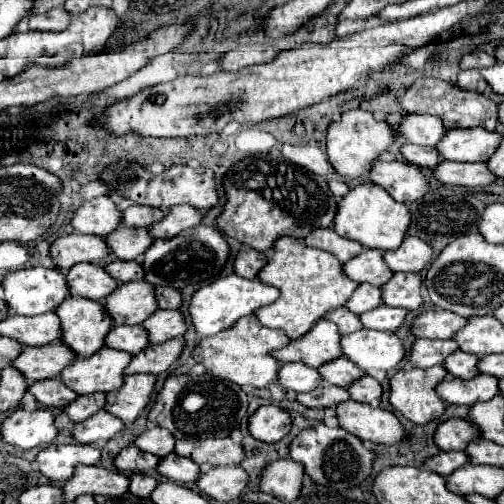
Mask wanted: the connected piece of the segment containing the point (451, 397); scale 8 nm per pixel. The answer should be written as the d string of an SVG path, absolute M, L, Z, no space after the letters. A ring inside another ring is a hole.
M477 374L475 378L469 380L459 380L459 378L445 378L437 386L437 396L445 398L447 404L465 404L471 406L473 402L479 400L489 400L493 394L497 394L497 378L487 376L487 374Z

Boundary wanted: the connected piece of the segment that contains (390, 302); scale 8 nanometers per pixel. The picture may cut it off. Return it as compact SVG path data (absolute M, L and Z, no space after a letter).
M397 272L381 286L381 300L385 306L417 310L421 306L421 276Z

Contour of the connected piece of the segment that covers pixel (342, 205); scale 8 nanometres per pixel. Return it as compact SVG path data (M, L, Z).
M359 184L351 188L337 204L337 214L333 220L333 230L339 236L359 242L363 248L377 248L381 252L395 250L409 226L409 210L405 204L395 202L381 186L375 184Z

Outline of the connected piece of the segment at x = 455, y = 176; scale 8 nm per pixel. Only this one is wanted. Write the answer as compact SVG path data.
M439 162L433 168L433 176L441 182L441 184L449 184L449 186L467 186L467 188L475 188L475 186L487 186L495 180L495 176L487 170L485 164L475 162Z

